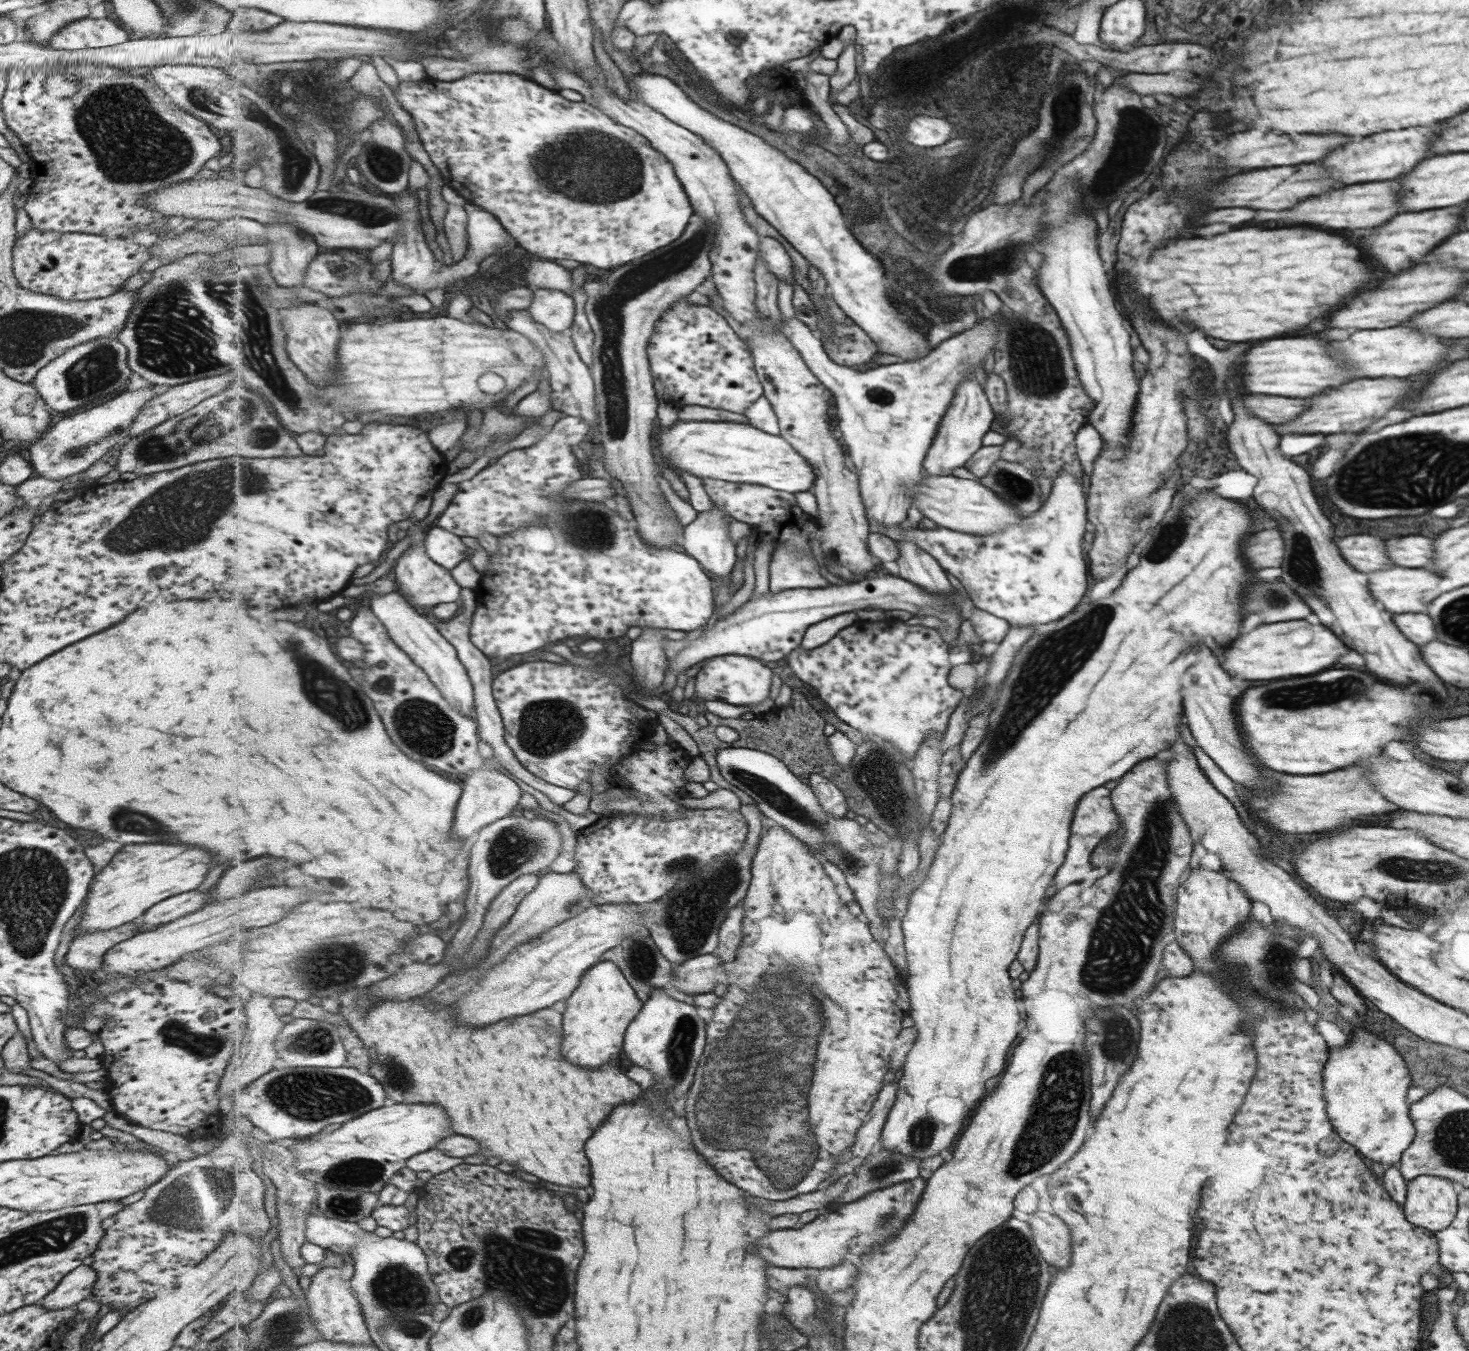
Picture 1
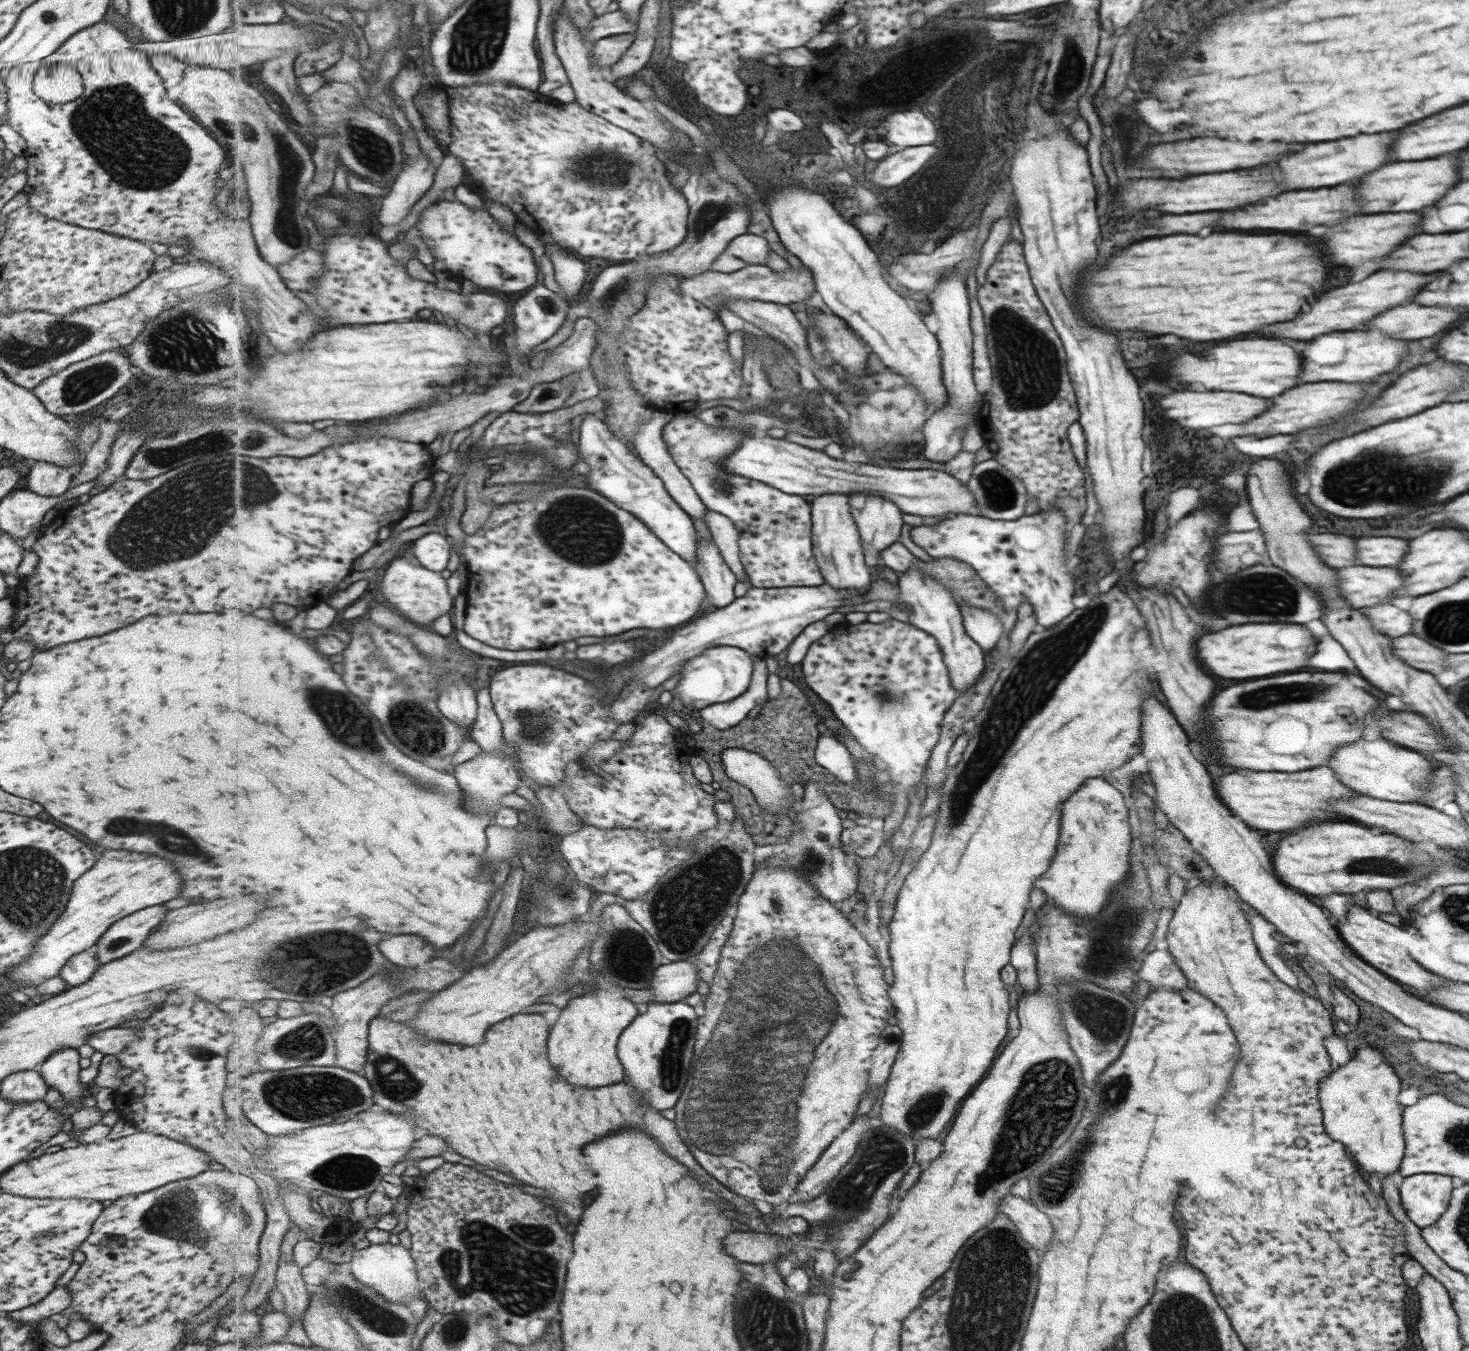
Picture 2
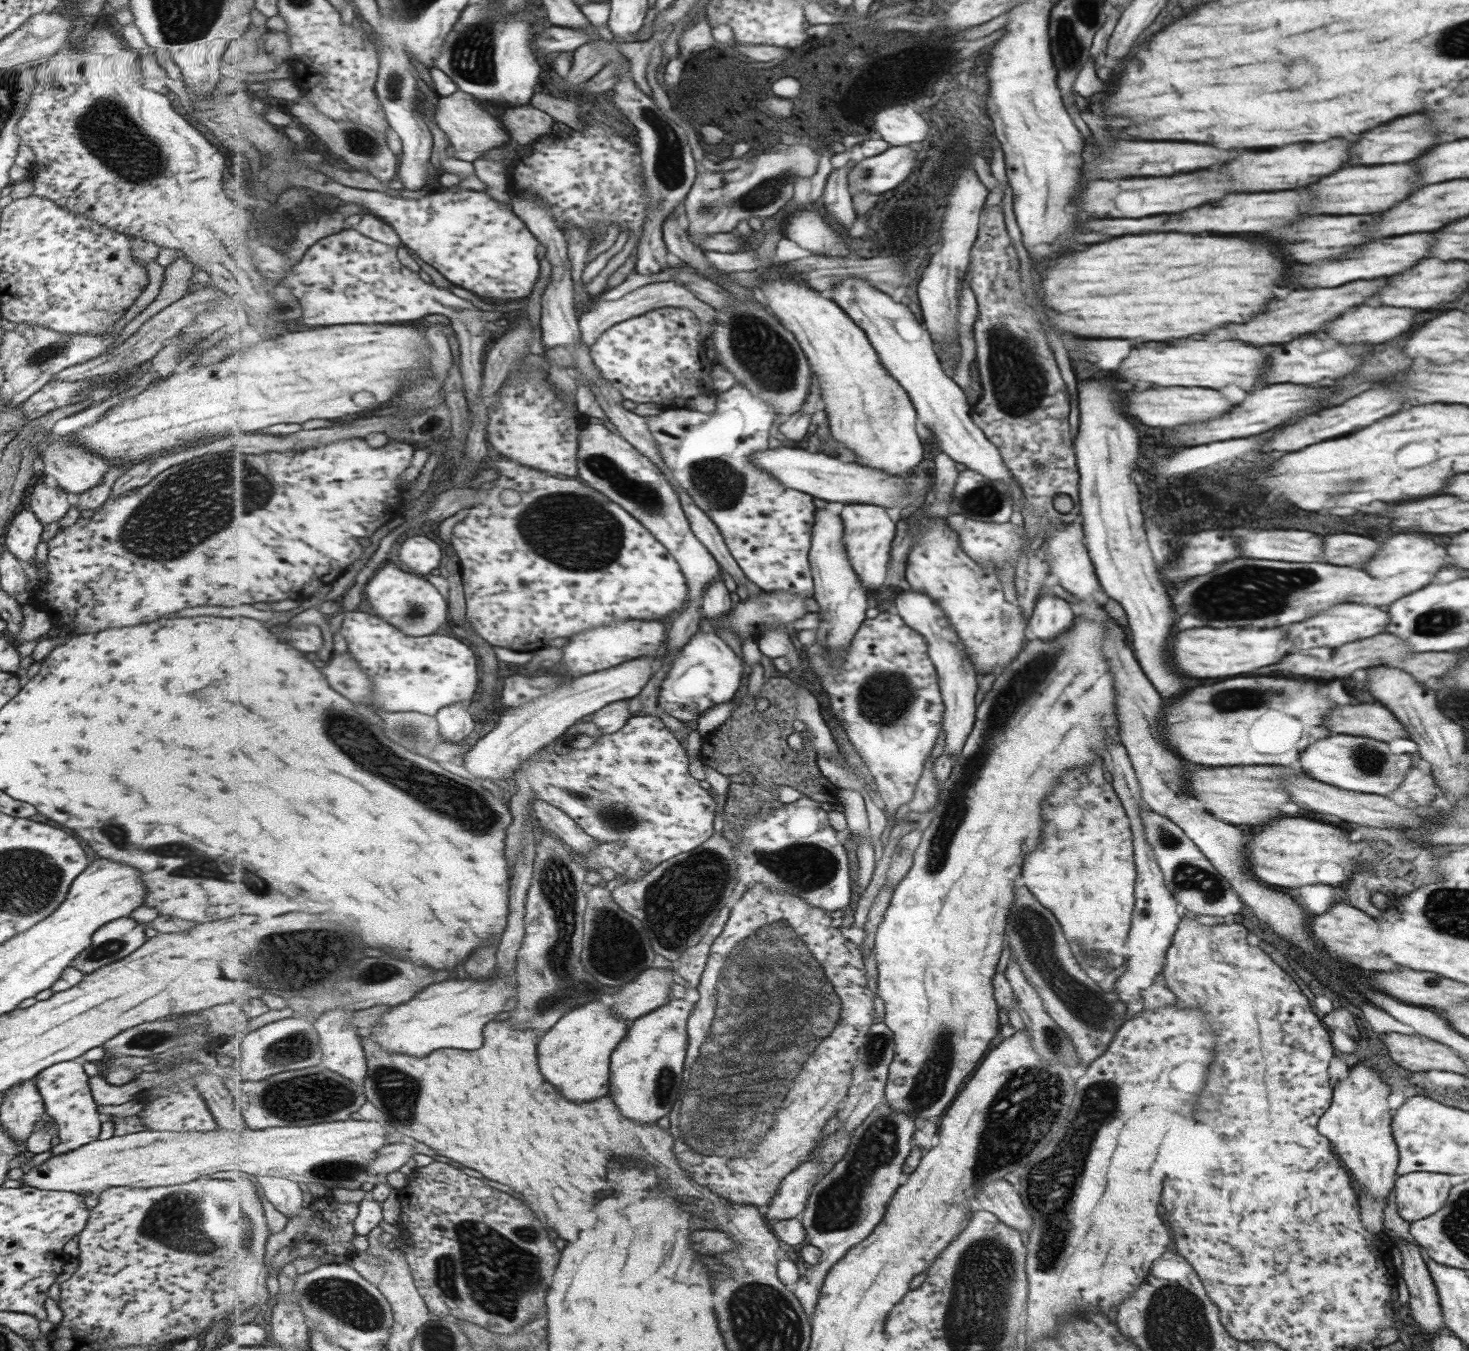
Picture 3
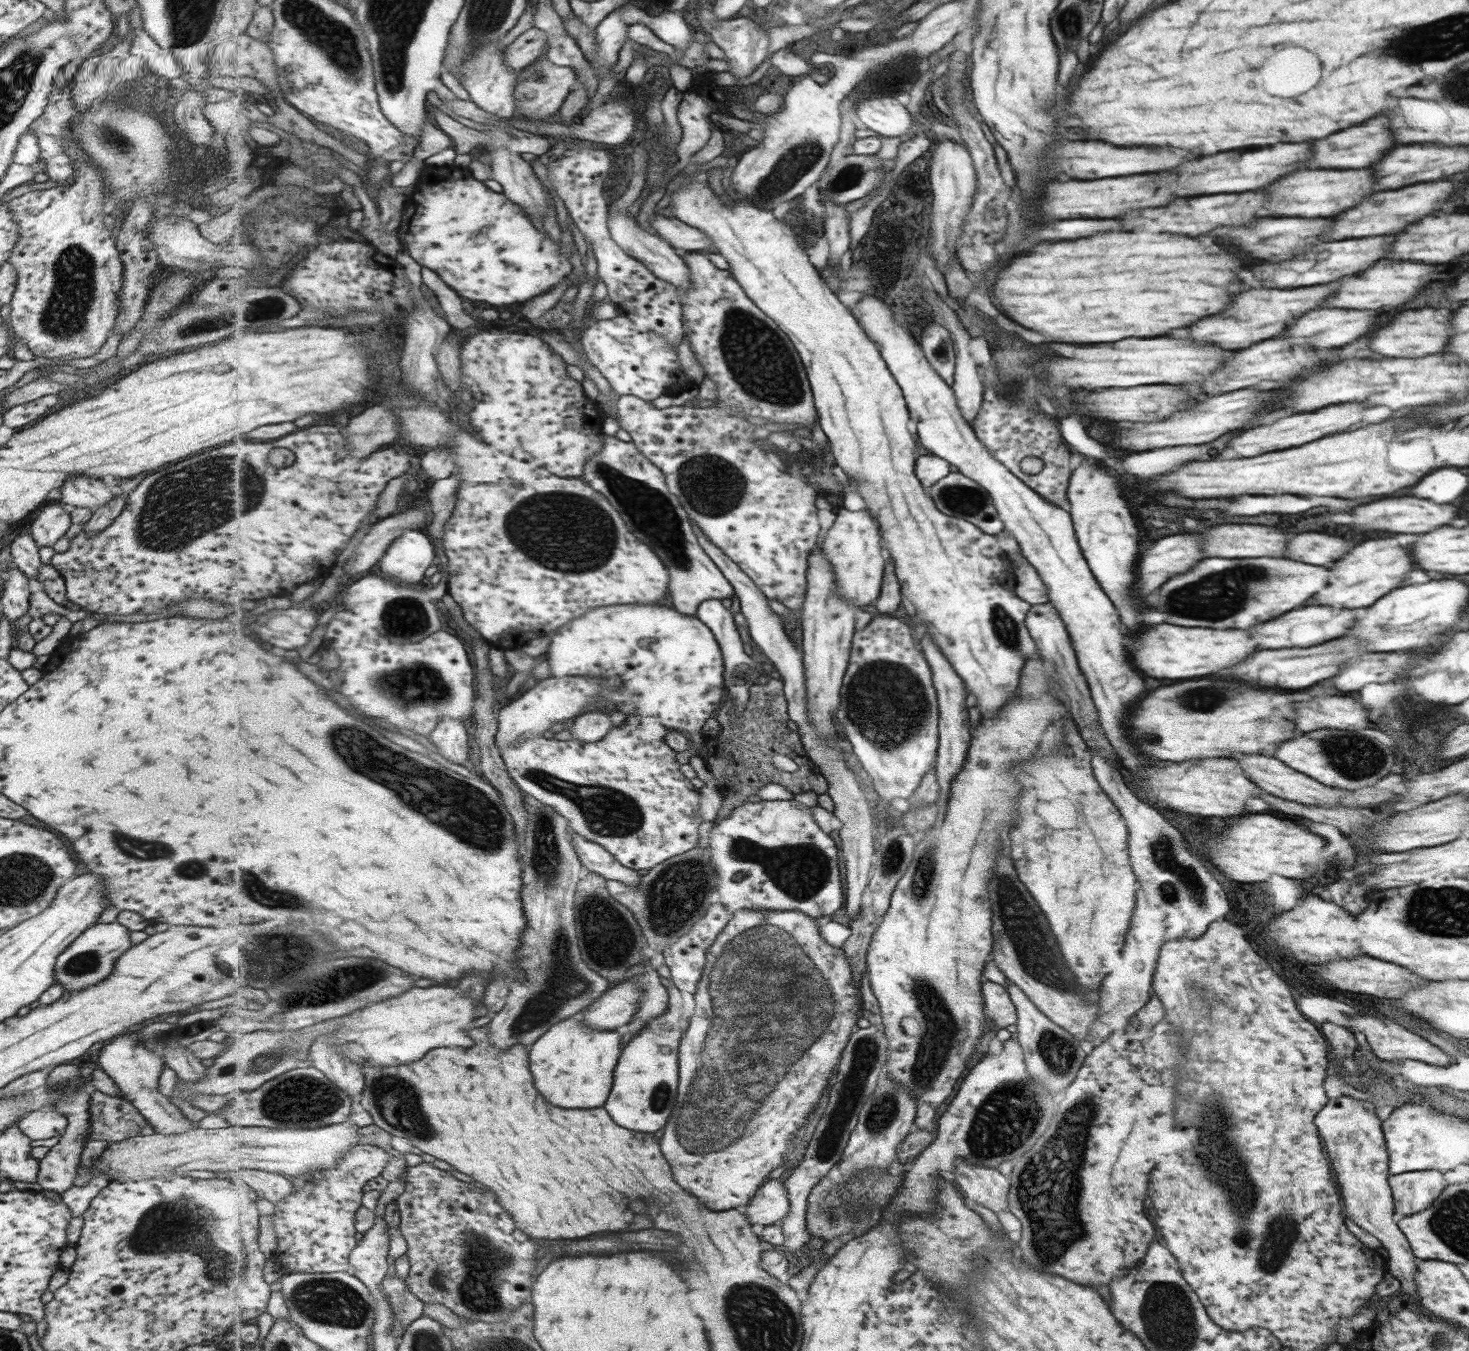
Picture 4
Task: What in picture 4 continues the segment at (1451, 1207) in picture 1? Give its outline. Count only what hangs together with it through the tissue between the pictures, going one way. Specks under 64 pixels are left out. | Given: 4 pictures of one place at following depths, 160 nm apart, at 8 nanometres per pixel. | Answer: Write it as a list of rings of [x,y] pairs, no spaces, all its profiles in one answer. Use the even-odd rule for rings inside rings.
[[[1417,1170],[1390,1176],[1389,1185],[1395,1201],[1395,1212],[1409,1216],[1429,1208],[1445,1188],[1445,1180],[1439,1171]]]

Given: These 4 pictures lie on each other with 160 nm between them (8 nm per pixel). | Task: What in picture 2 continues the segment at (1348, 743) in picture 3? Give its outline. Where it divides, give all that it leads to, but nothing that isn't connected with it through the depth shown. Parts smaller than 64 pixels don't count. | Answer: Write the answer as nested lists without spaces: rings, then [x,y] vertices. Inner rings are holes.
[[[1381,738],[1373,742],[1361,740],[1361,744],[1349,744],[1349,748],[1341,748],[1337,756],[1333,756],[1333,764],[1327,764],[1359,794],[1377,796],[1379,800],[1391,802],[1422,802],[1421,796],[1430,787],[1431,764],[1417,752],[1405,750],[1405,747],[1389,744]]]

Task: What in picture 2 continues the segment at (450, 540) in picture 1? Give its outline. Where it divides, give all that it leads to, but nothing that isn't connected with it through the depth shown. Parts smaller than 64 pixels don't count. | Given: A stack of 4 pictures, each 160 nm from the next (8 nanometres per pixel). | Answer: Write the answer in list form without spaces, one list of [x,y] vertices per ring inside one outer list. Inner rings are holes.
[[[432,532],[412,542],[414,558],[428,569],[443,572],[451,560],[451,542],[447,535]]]

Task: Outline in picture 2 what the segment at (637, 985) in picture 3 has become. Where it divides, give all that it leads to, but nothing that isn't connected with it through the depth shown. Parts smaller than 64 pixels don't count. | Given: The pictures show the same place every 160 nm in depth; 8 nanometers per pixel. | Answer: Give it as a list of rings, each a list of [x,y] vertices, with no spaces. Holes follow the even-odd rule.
[[[690,959],[660,966],[650,981],[652,986],[649,990],[653,992],[653,996],[649,1002],[687,1001],[694,992],[697,992],[699,980],[698,966]]]

